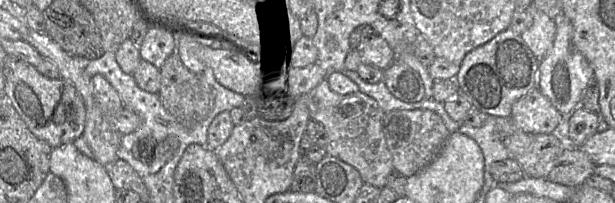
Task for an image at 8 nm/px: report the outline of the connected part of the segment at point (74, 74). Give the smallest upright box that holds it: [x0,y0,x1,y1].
[25,30,93,108]

